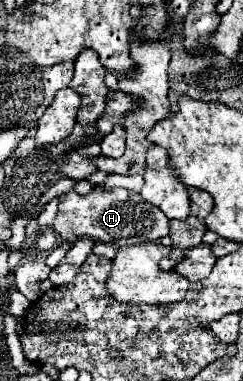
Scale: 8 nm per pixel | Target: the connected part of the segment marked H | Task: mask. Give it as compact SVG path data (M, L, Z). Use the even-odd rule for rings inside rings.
M94 186L90 194L82 196L78 192L68 192L60 196L58 214L54 220L54 232L60 242L74 242L76 238L94 238L98 242L114 244L116 248L142 244L142 242L156 242L170 234L168 218L164 212L146 200L138 192L128 188L112 188L104 190L102 186Z

